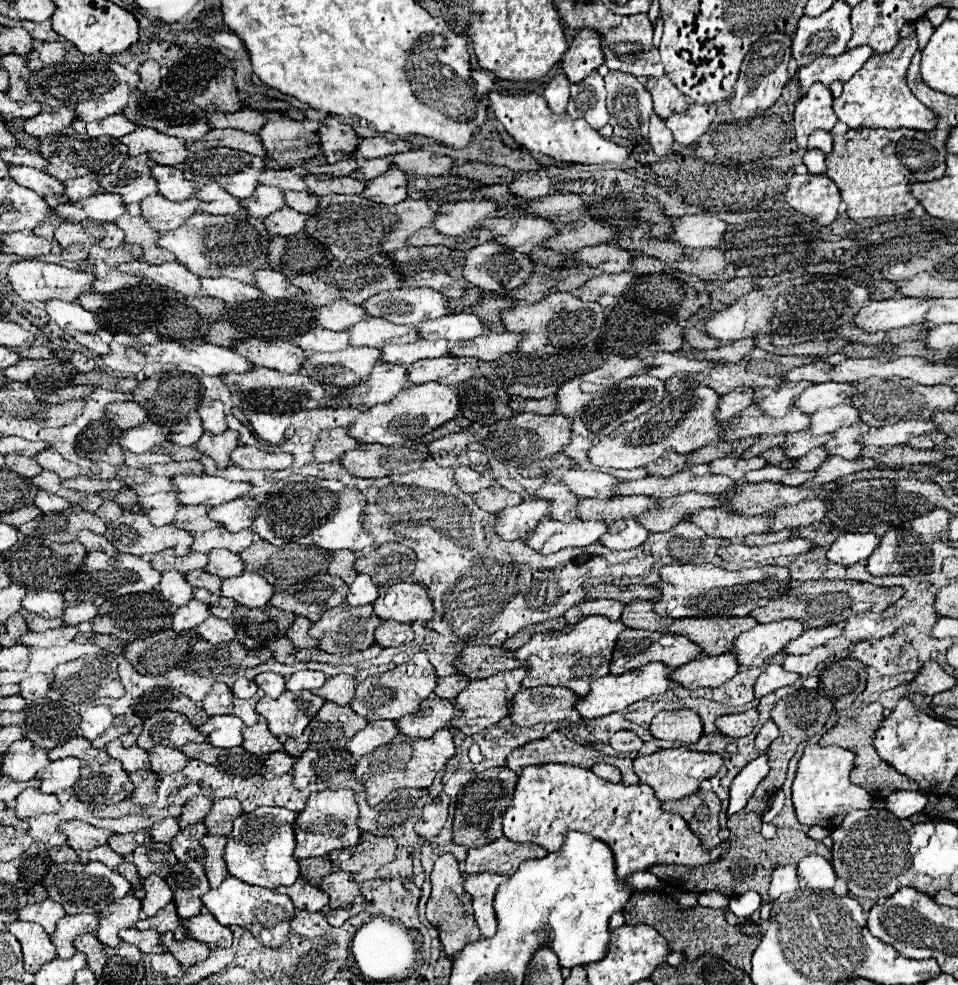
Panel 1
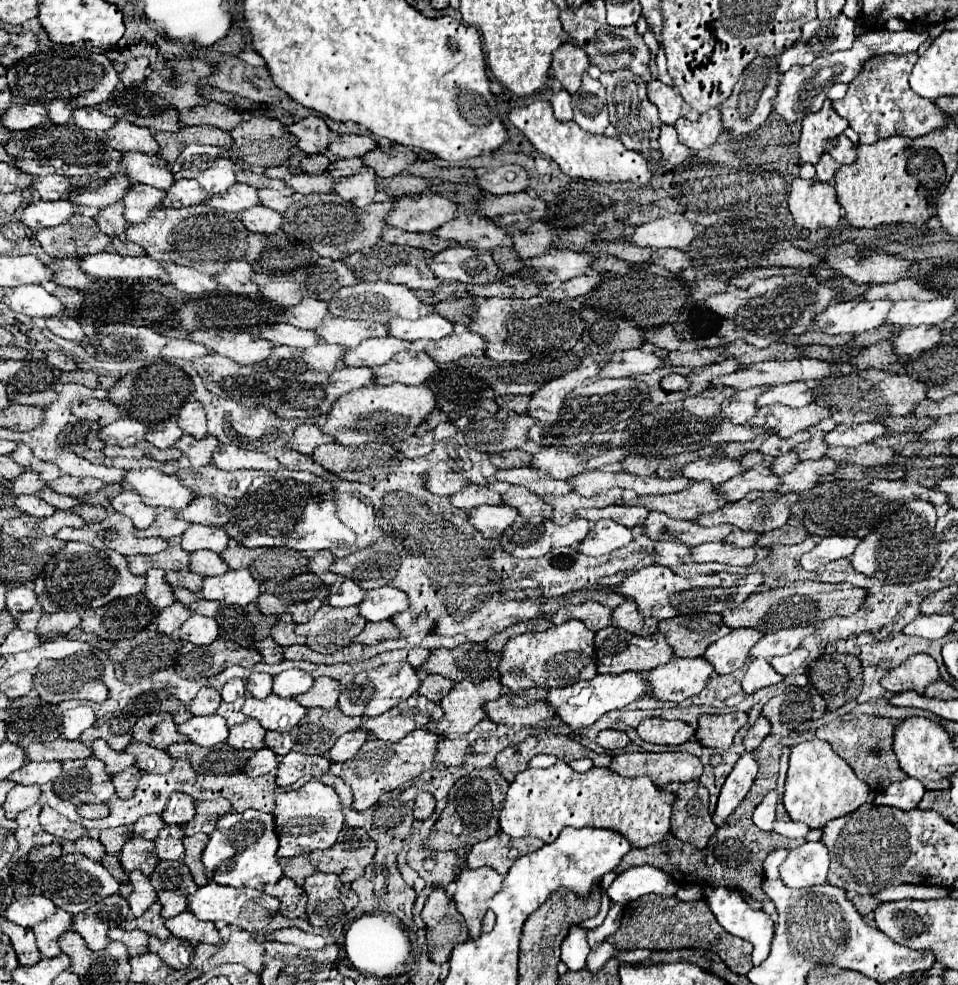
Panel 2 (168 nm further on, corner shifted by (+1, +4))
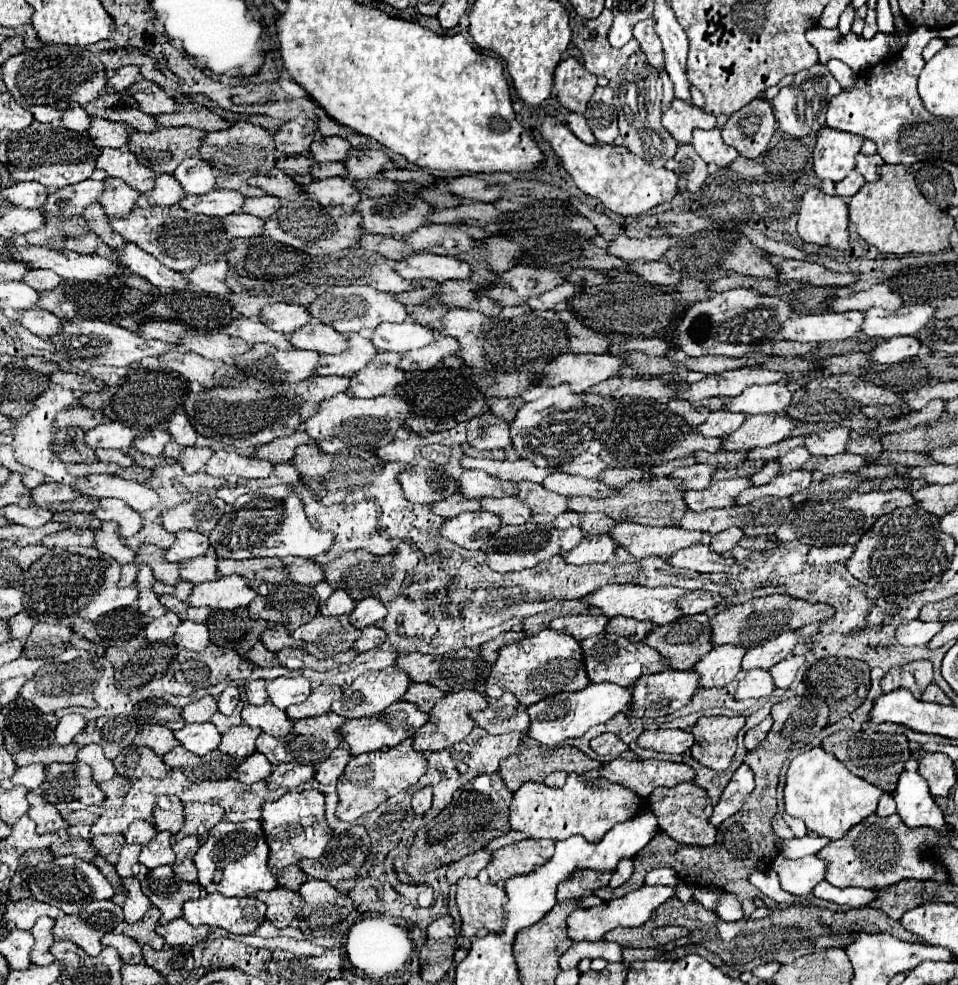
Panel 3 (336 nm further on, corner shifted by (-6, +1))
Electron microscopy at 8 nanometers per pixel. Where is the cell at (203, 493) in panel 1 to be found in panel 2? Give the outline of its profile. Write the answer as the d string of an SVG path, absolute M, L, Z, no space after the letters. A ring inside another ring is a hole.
M128 470L124 486L138 490L146 504L180 510L196 500L196 492L186 486L178 476L164 474L160 470Z

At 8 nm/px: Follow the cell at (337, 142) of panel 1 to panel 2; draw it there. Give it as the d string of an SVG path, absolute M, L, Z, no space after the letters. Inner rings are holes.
M308 116L288 128L296 138L298 146L306 154L324 154L328 152L328 140L332 136L332 130L320 116Z

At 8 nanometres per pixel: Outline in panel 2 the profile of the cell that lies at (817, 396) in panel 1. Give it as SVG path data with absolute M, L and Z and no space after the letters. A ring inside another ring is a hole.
M790 382L790 384L780 384L768 390L758 398L758 406L766 404L786 404L792 408L800 408L806 404L814 402L814 390L810 390L808 382Z

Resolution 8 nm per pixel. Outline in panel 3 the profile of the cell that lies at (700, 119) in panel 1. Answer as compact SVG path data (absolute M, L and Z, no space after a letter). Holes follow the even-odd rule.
M717 127L709 129L709 131L695 129L693 131L693 147L705 163L715 163L719 169L729 167L729 163L739 157L739 153L733 147L723 143L721 131Z

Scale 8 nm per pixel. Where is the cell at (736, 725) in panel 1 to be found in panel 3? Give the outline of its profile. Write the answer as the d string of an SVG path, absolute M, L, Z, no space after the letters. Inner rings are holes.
M701 717L693 727L695 743L691 747L691 757L705 765L707 769L725 771L735 755L735 735L745 725L745 717Z

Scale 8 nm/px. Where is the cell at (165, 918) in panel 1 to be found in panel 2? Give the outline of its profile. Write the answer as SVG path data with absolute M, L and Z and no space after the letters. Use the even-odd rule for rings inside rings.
M156 902L156 904L150 906L140 918L128 918L128 920L124 922L124 928L126 928L126 930L140 928L140 930L144 930L144 932L148 932L148 934L158 936L160 940L168 940L172 934L168 932L168 928L164 928L164 918L160 916L160 910L162 910L162 906Z

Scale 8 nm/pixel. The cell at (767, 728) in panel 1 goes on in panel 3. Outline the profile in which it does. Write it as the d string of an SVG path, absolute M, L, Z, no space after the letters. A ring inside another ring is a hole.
M767 717L767 719L763 719L759 725L755 725L753 729L749 729L747 733L745 733L745 747L751 751L751 749L755 749L763 739L765 739L765 735L769 733L769 729L771 729L771 725L773 725L773 721L771 721L771 717Z

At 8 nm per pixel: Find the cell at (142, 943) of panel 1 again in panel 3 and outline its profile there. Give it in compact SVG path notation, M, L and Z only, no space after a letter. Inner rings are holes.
M107 933L101 939L103 945L111 945L119 951L119 957L123 963L143 963L143 953L141 953L141 945L127 937L127 935L115 935L115 933Z

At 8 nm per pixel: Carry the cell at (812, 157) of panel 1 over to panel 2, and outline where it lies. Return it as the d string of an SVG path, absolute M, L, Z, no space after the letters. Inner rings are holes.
M824 152L824 156L820 156L820 160L816 162L816 178L820 182L830 182L838 168L840 168L840 164L830 154Z

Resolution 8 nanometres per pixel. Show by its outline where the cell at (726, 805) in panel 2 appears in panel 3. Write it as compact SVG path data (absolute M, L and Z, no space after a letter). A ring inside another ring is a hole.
M741 765L733 773L733 777L731 777L729 785L725 787L723 795L719 797L719 803L713 807L713 813L709 817L711 825L719 827L725 819L735 815L741 809L741 805L745 803L745 799L751 795L753 787L755 787L755 781L753 781L751 769L747 765Z

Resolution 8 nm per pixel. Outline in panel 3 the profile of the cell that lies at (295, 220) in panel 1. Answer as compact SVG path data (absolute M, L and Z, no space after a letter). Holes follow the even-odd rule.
M233 213L223 217L221 227L231 237L253 237L263 233L263 221L255 215L245 215L245 213Z

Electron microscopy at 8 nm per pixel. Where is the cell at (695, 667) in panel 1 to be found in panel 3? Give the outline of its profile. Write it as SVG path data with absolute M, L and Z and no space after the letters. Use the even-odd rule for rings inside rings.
M663 669L639 677L631 687L629 711L633 719L663 717L685 707L697 691L699 675L695 671Z

